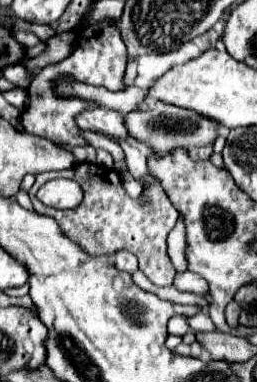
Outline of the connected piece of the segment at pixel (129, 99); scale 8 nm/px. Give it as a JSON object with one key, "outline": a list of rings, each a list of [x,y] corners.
{"outline":[[[63,80],[59,84],[59,92],[63,94],[75,94],[75,96],[81,96],[81,98],[93,98],[93,100],[99,100],[105,108],[111,108],[111,110],[117,110],[117,112],[123,112],[123,114],[129,114],[137,108],[141,108],[145,96],[147,96],[147,88],[137,88],[137,86],[129,86],[125,88],[123,92],[109,92],[109,90],[103,90],[103,88],[95,88],[95,86],[87,86],[83,88],[83,84],[75,84],[71,88],[71,82],[69,80]]]}

